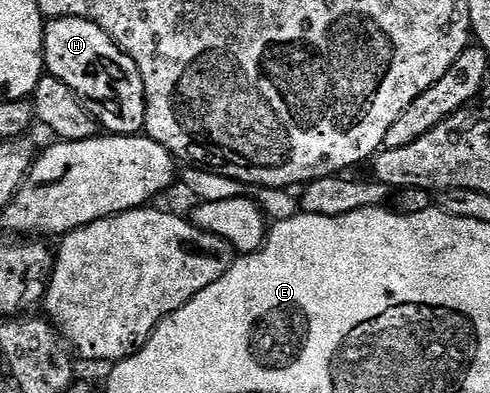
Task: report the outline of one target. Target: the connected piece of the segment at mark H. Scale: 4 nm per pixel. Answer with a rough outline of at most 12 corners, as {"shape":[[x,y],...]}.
{"shape":[[86,18],[45,24],[45,69],[111,134],[145,129],[135,60]]}

